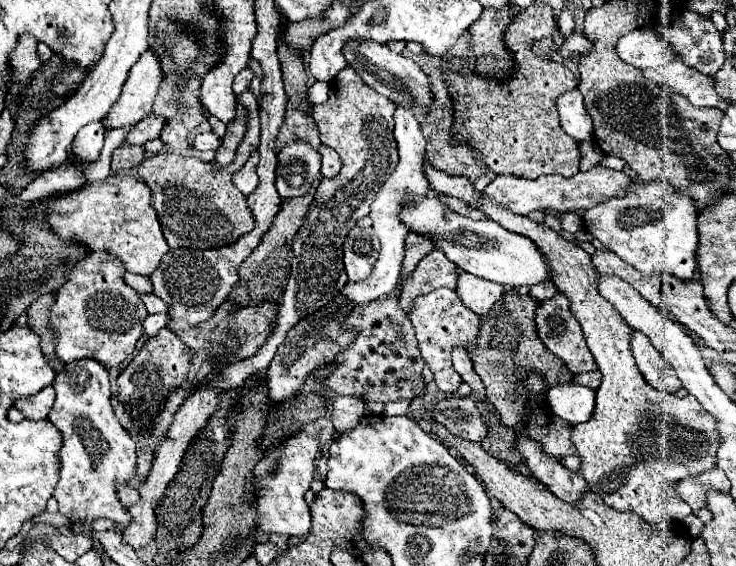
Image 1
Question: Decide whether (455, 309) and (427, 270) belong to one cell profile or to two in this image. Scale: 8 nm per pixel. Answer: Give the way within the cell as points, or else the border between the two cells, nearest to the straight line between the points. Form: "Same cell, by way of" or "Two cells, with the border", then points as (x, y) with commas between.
Two cells, with the border (407, 312), (410, 310), (412, 303), (416, 300), (416, 297), (431, 293), (432, 291), (439, 289), (440, 287), (456, 290)

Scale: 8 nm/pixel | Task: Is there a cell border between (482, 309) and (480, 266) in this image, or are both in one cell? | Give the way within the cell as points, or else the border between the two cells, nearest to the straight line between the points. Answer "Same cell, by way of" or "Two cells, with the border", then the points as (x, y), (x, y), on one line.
Two cells, with the border (457, 268), (462, 268), (476, 277), (503, 285), (505, 288)

